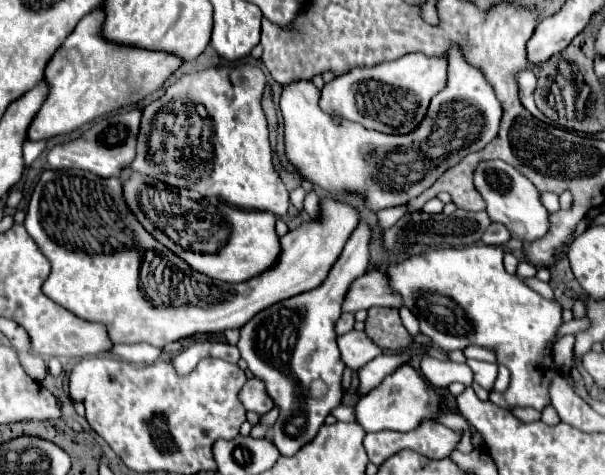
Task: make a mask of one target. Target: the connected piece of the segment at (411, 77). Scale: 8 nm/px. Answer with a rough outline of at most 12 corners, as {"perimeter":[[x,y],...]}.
{"perimeter":[[446,56],[350,70],[320,108],[410,134],[446,86]]}

